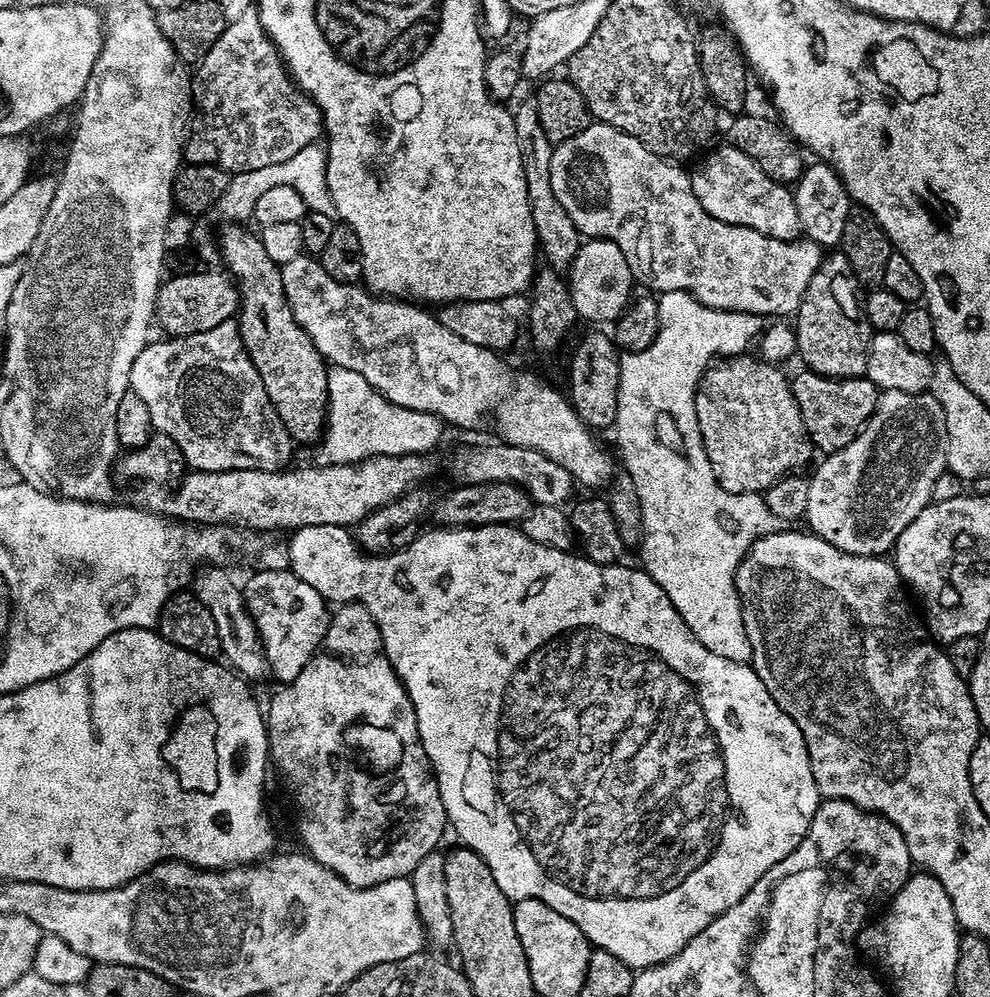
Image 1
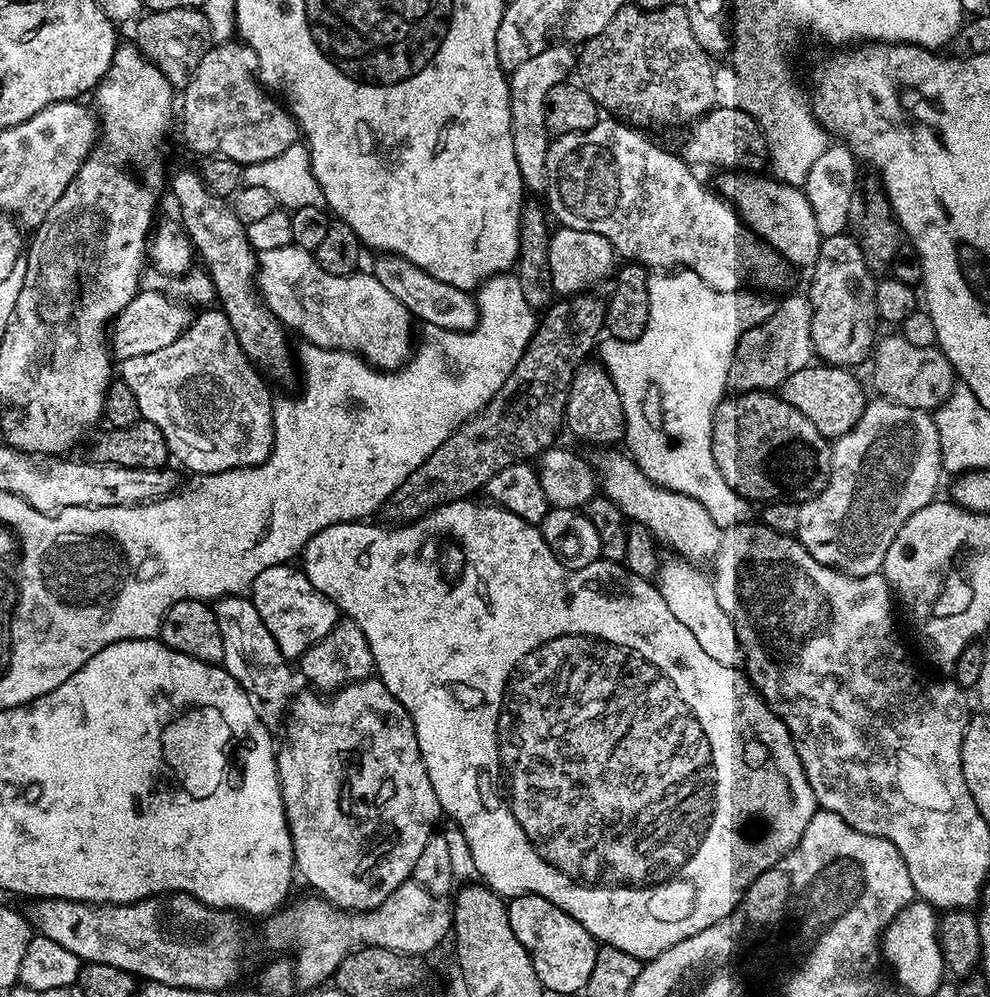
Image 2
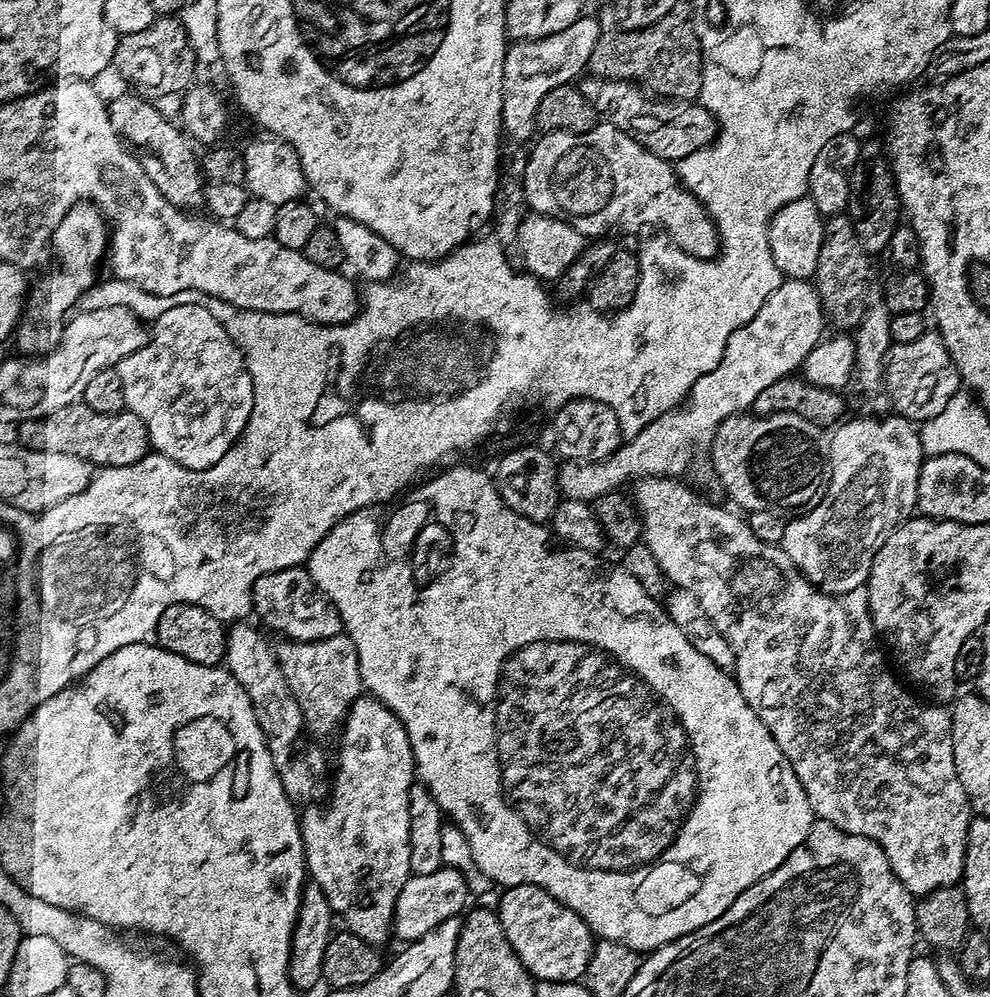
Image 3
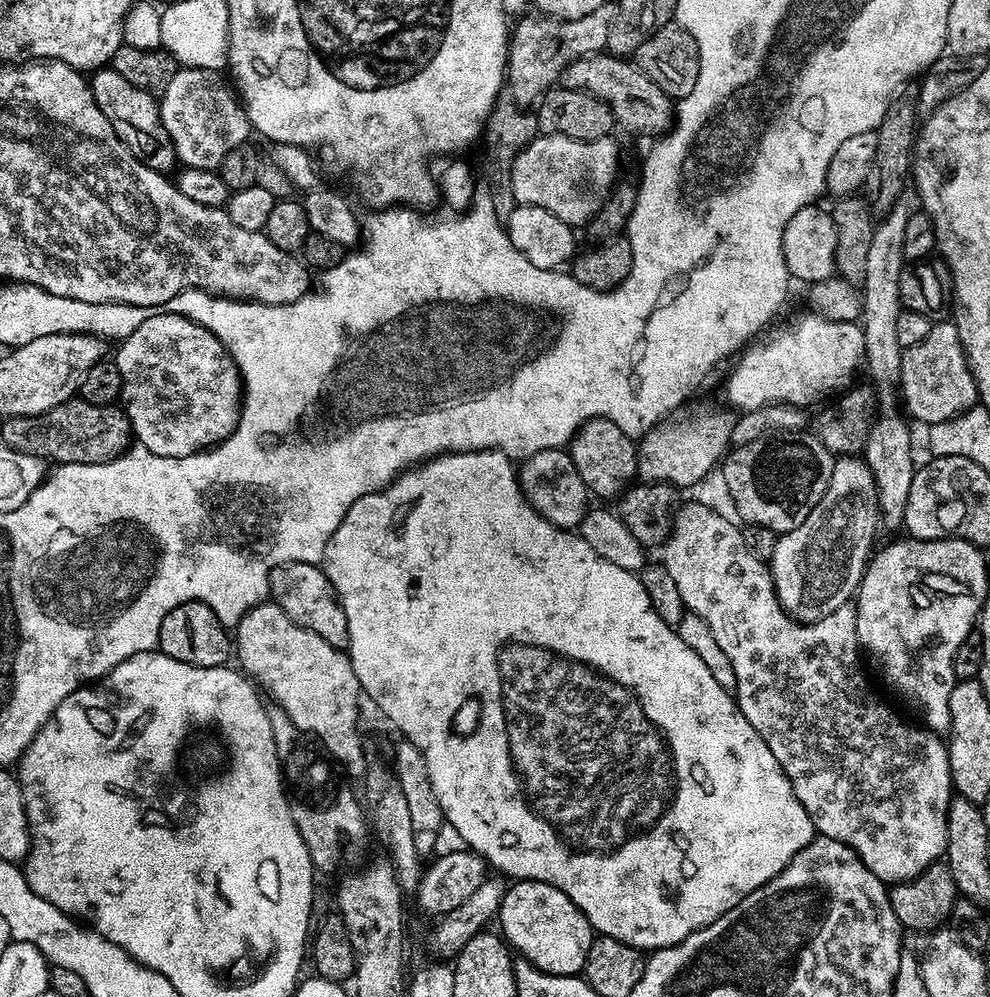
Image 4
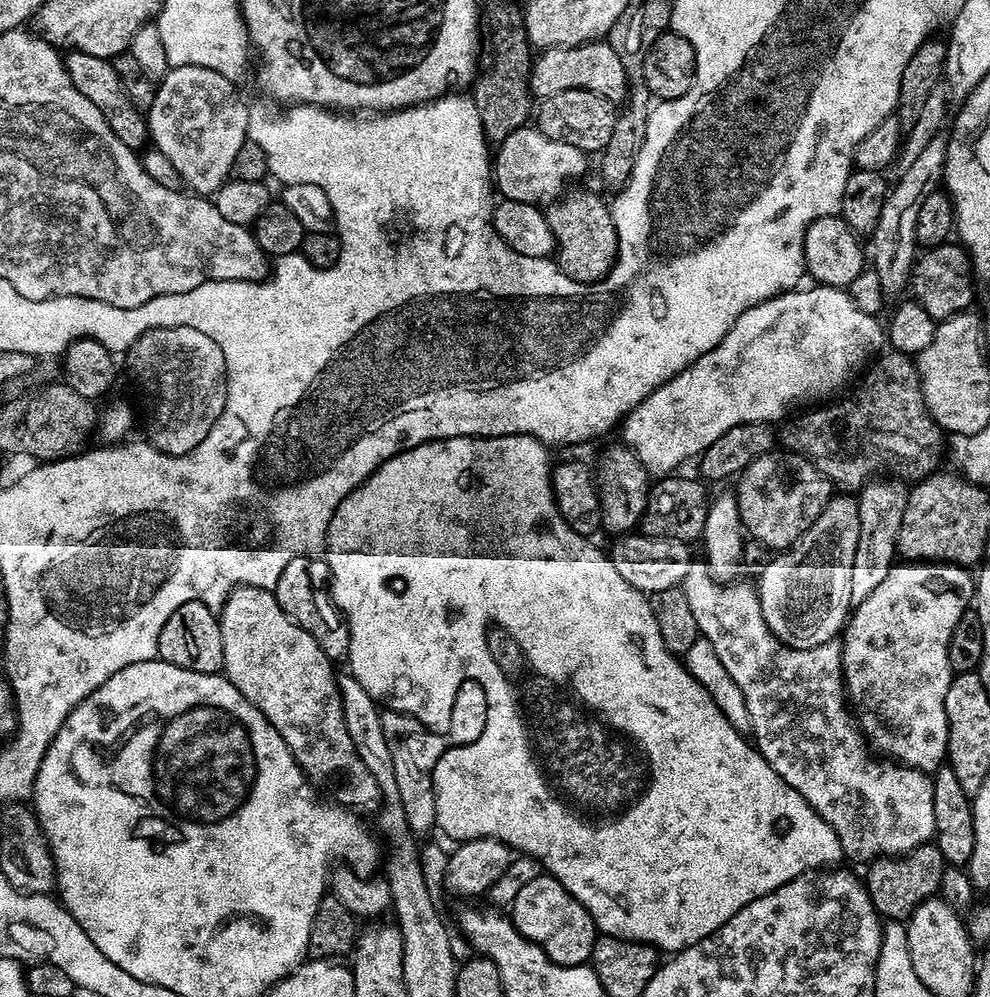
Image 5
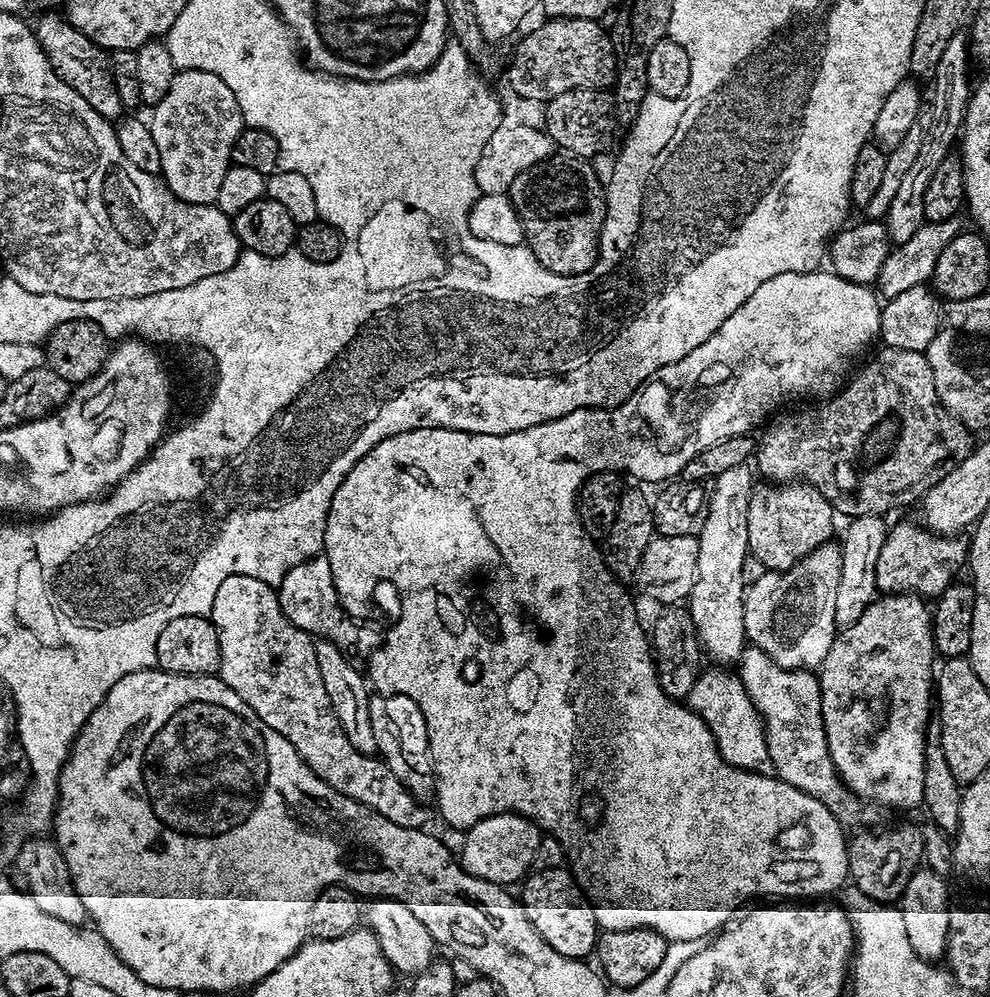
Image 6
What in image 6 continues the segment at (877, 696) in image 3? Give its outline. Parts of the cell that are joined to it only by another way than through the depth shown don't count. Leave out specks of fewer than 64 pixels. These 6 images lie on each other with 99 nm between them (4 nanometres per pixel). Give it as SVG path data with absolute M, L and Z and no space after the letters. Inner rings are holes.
M748 646L740 655L738 675L750 702L764 721L768 759L771 767L776 767L775 775L784 783L818 798L818 802L825 804L845 829L864 830L876 826L881 809L871 802L862 802L859 796L845 788L836 775L824 733L817 673L782 668L762 650Z

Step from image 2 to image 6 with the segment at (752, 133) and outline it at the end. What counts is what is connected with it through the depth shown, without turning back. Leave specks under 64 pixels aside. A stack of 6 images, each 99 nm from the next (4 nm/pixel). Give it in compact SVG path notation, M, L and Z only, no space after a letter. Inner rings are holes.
M548 18L545 24L537 26L533 32L528 32L516 44L512 52L512 61L506 64L508 84L516 96L524 100L540 100L547 102L558 98L558 94L566 94L566 90L579 88L611 89L616 82L616 46L611 35L603 28L600 20L586 18Z

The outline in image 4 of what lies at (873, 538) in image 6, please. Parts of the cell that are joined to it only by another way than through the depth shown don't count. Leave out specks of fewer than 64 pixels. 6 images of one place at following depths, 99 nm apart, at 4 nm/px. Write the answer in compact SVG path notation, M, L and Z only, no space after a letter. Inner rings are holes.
M881 415L873 423L872 433L868 435L868 442L864 445L862 456L872 471L876 483L876 497L883 527L899 529L904 522L906 498L910 494L910 482L914 471L912 436L908 433L909 421L903 415L902 417L883 416Z

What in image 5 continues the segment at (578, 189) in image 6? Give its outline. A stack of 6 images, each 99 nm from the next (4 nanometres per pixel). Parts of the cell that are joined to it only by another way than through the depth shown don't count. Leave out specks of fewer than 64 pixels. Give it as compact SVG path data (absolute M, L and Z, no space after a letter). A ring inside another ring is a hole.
M572 192L560 197L559 200L549 203L546 208L548 225L556 239L556 250L554 259L556 265L565 272L572 280L577 280L583 284L595 284L612 269L612 263L616 261L616 251L618 250L618 234L616 224L612 220L611 207L596 192Z

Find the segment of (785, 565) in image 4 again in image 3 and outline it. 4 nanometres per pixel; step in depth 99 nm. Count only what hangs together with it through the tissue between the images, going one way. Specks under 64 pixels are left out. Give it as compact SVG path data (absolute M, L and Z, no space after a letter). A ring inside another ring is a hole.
M899 414L867 415L861 420L845 419L831 433L828 449L832 459L832 481L828 483L828 492L806 514L789 519L792 521L784 528L782 547L790 562L794 562L794 566L820 591L830 592L834 596L855 592L867 585L876 551L883 546L886 538L890 538L892 531L918 508L916 499L920 468L926 457L917 425Z

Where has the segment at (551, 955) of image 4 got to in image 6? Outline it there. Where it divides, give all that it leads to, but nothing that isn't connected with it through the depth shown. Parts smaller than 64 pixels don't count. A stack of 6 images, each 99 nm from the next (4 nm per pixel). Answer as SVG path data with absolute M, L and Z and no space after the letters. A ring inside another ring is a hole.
M567 867L533 871L523 881L522 887L518 899L524 905L526 918L551 948L571 960L584 960L593 955L598 937L596 915Z

